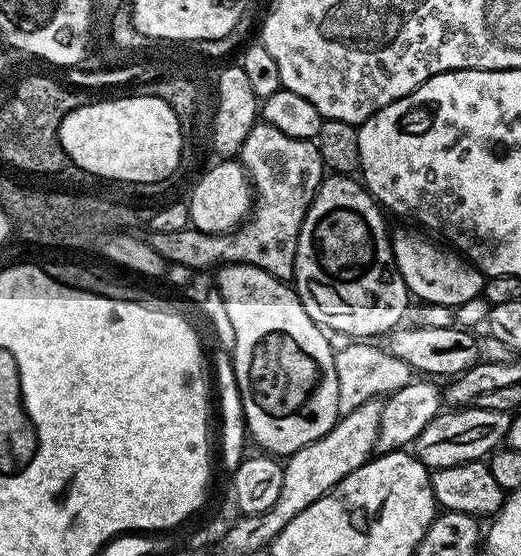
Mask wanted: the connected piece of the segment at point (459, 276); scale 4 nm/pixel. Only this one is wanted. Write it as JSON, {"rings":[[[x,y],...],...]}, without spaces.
{"rings":[[[401,227],[398,231],[394,230],[391,235],[393,260],[410,296],[417,298],[418,295],[422,299],[420,302],[430,307],[450,309],[463,305],[463,301],[478,298],[479,272],[477,268],[456,250],[446,249],[440,242],[432,243],[431,240],[424,239],[420,235],[422,234],[420,230],[417,231],[408,231],[407,228]]]}

